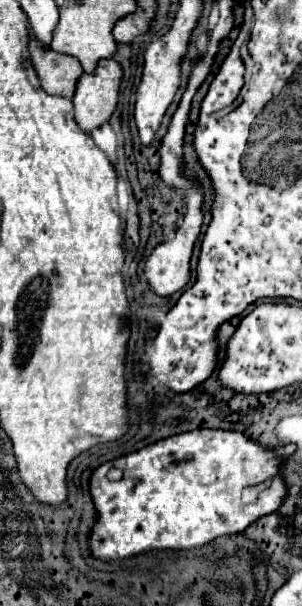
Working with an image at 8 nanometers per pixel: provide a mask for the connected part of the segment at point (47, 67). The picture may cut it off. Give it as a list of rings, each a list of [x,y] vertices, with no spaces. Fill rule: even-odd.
[[[35,36],[29,38],[29,54],[43,90],[47,94],[71,98],[71,90],[75,90],[75,78],[79,78],[83,72],[79,60],[41,46]]]

